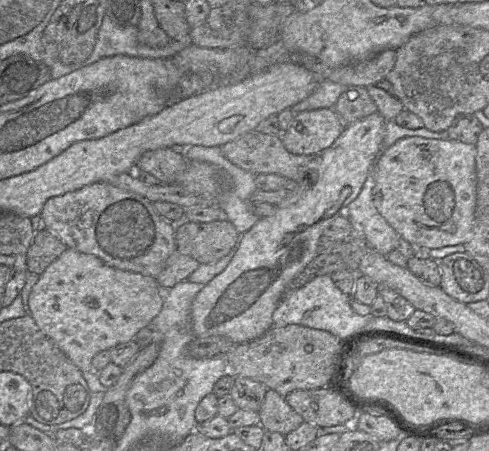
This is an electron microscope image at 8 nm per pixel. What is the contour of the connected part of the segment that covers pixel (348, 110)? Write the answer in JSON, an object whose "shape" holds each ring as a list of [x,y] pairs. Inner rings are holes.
{"shape":[[[347,86],[333,107],[343,126],[361,120],[377,112],[377,106],[367,88]]]}

